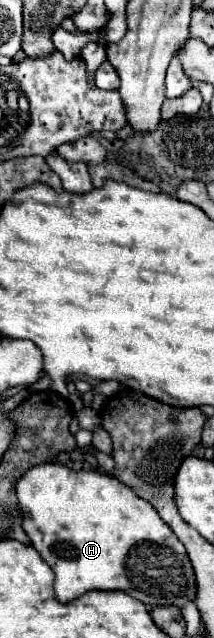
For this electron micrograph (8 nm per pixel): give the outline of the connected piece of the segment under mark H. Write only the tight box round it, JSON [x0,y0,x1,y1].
[17,464,195,608]

